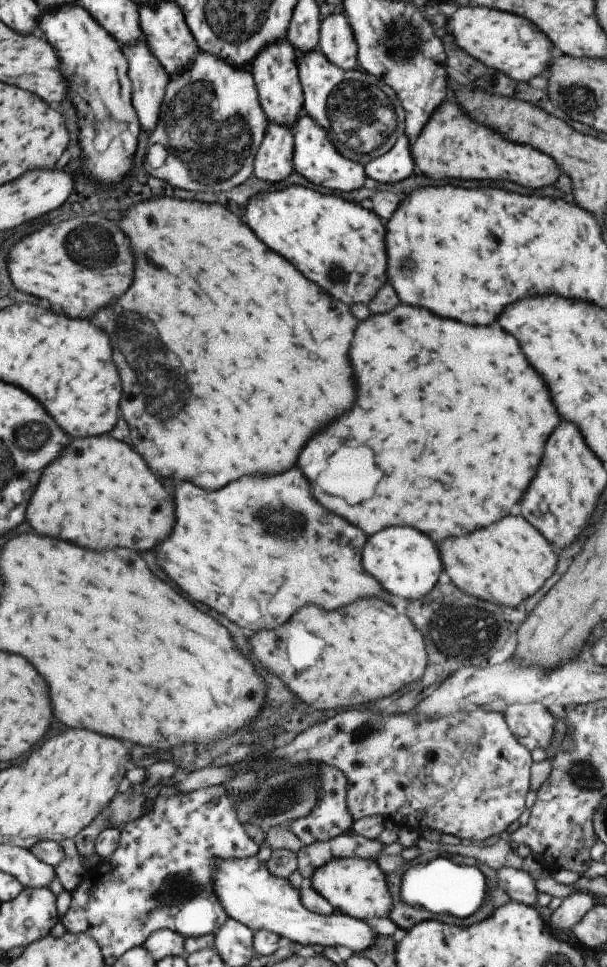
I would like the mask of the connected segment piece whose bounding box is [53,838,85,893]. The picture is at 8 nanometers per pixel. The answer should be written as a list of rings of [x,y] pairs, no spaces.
[[[72,838],[62,840],[60,846],[64,854],[63,859],[53,866],[53,872],[55,872],[55,877],[59,880],[63,890],[70,893],[79,884],[85,869],[80,863],[81,858],[76,852]]]

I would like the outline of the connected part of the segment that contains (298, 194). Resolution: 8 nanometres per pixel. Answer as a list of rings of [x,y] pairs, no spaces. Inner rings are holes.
[[[293,185],[249,198],[243,218],[257,240],[285,256],[323,292],[343,304],[367,304],[387,274],[381,220],[374,212],[361,208],[339,196]]]

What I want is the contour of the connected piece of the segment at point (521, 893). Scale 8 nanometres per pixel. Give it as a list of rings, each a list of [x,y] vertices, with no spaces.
[[[499,868],[496,872],[499,888],[508,894],[511,901],[527,906],[537,905],[538,892],[535,890],[535,882],[527,872],[512,868]]]

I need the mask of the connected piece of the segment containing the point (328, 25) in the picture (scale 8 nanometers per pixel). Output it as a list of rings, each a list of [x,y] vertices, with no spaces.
[[[342,13],[320,18],[318,50],[331,64],[343,71],[357,68],[357,46]]]

